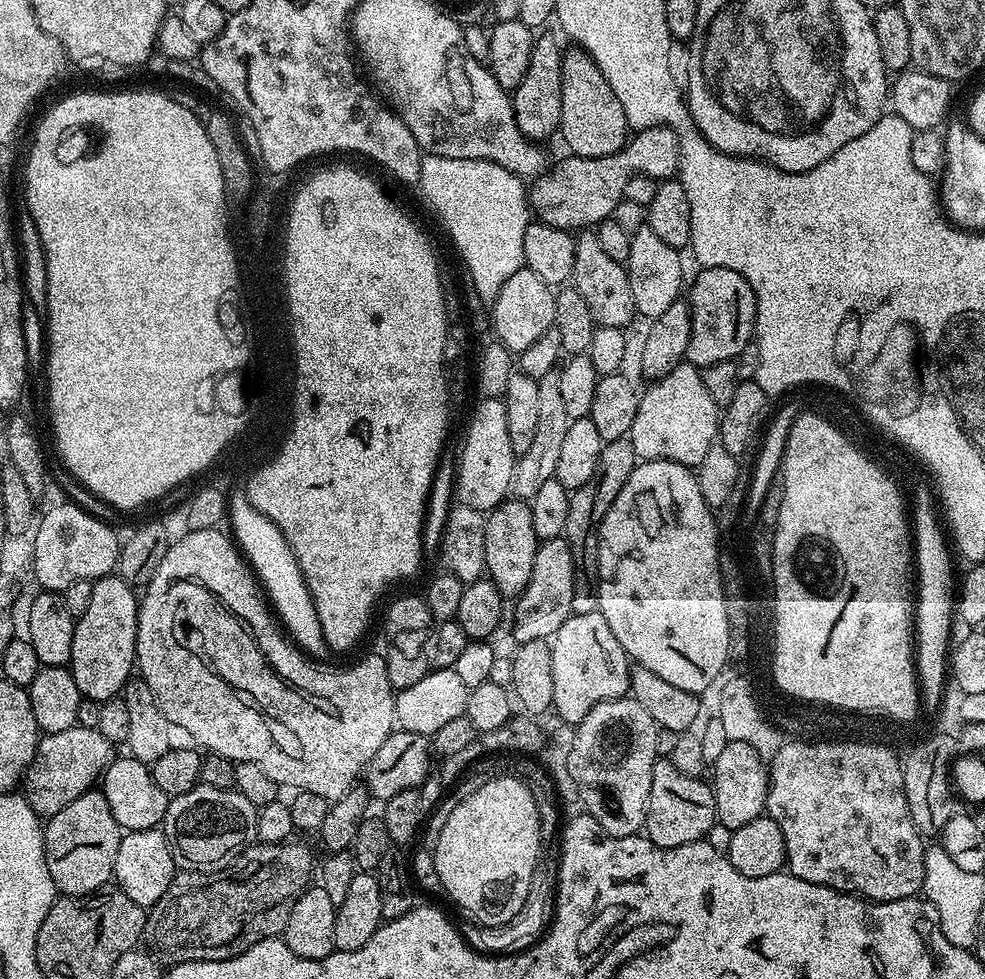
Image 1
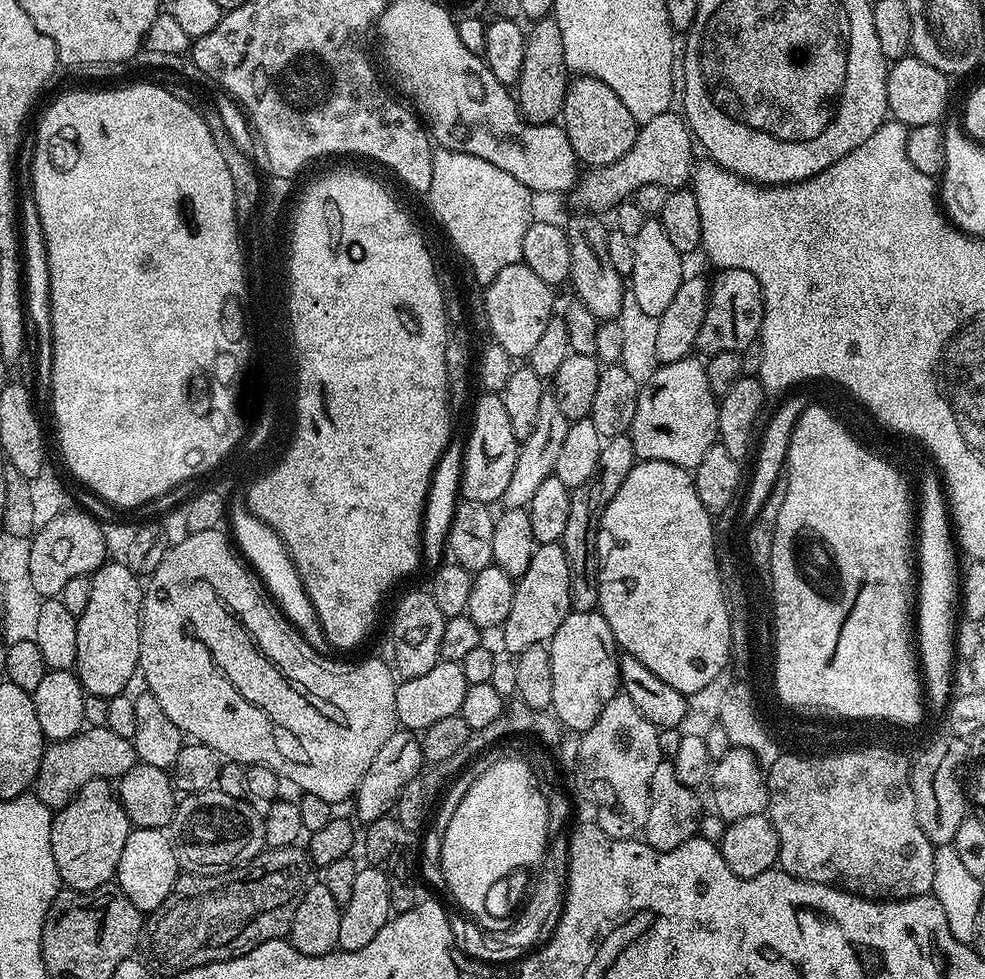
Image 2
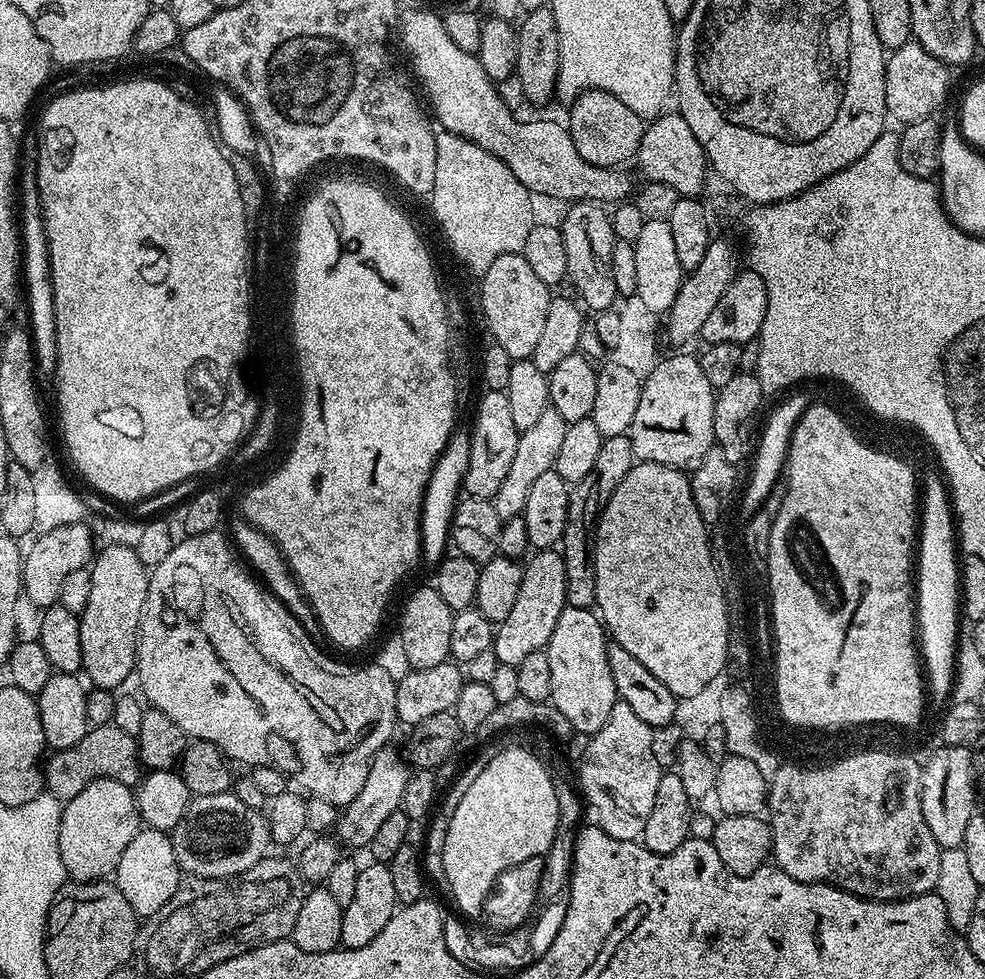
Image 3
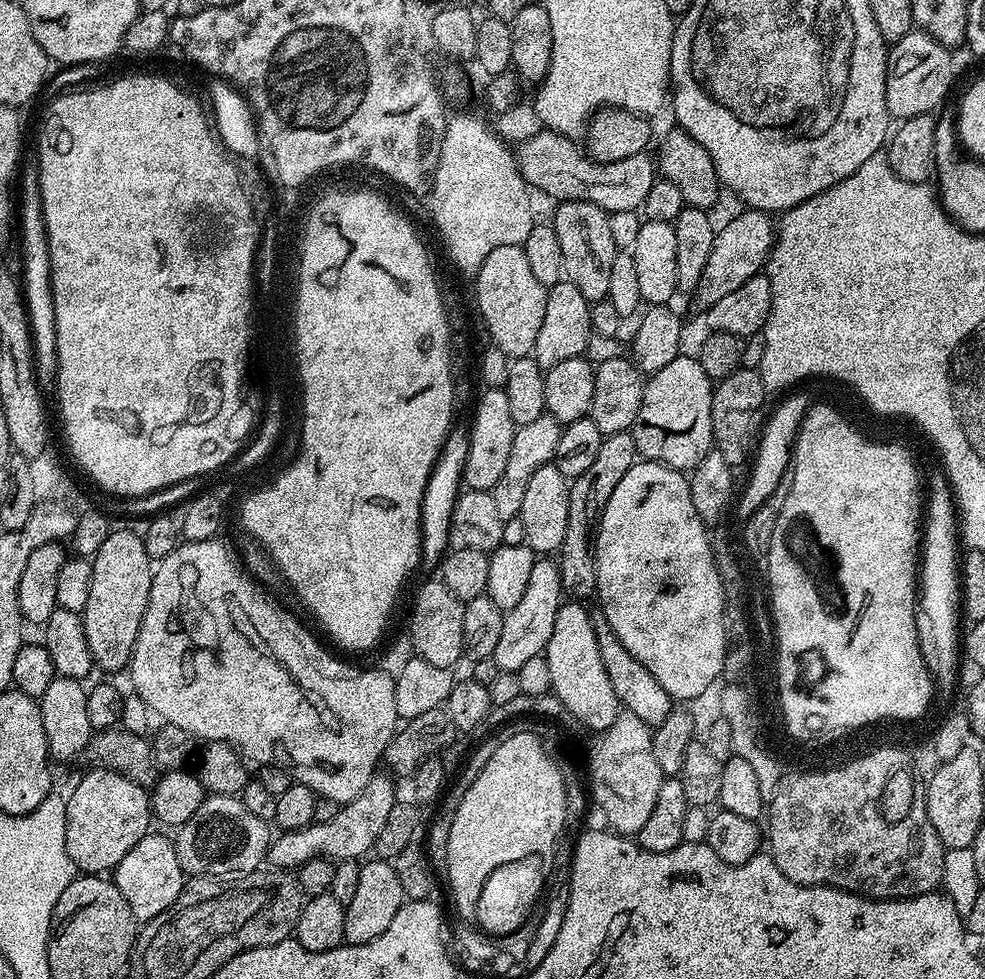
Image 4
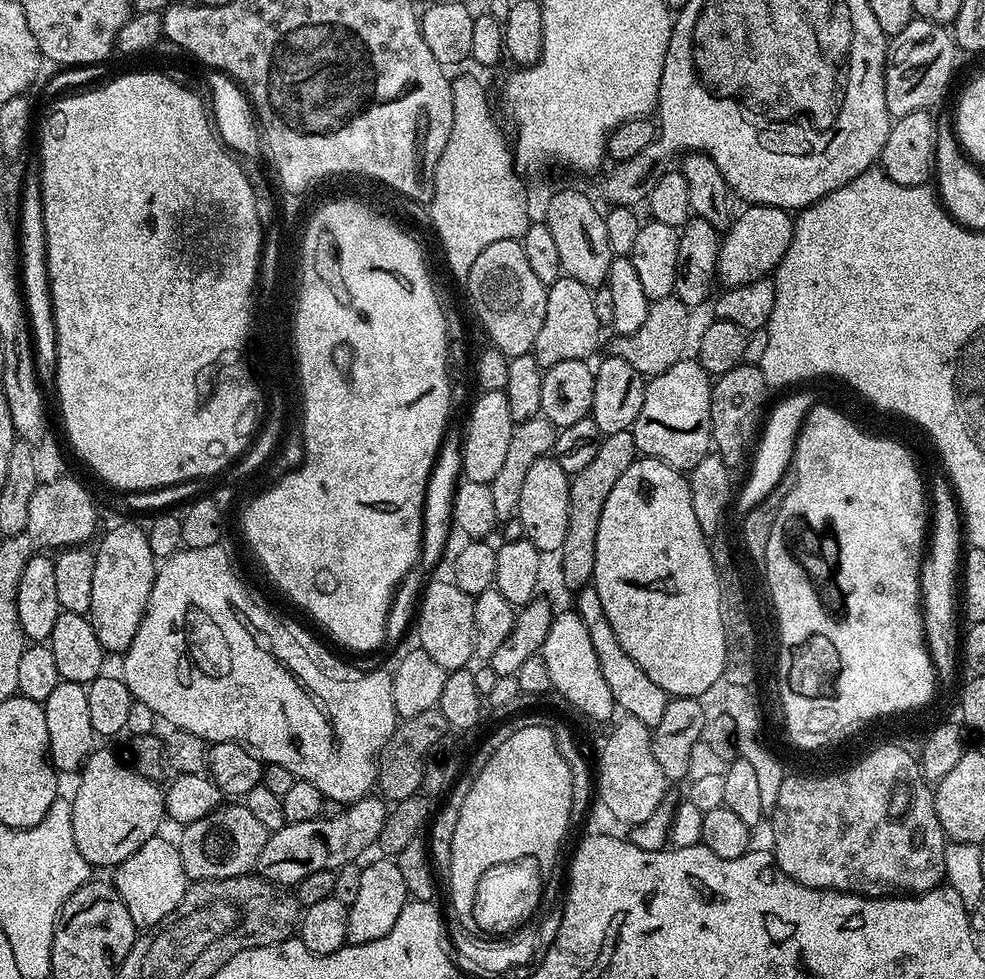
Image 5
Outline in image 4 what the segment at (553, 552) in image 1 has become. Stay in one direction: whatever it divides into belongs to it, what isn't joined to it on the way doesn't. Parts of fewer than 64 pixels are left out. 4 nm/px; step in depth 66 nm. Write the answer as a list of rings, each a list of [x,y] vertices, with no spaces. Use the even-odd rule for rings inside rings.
[[[536,558],[526,594],[522,594],[518,606],[504,613],[502,635],[498,637],[498,646],[494,646],[494,654],[491,656],[501,672],[517,672],[529,658],[541,655],[549,647],[550,634],[554,634],[554,618],[558,618],[563,596],[559,563],[552,558]]]

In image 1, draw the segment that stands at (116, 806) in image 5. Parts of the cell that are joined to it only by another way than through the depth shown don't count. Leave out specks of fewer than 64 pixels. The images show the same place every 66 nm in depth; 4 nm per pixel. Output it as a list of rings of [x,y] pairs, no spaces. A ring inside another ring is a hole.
[[[93,790],[74,798],[70,806],[65,806],[63,810],[58,810],[58,814],[47,817],[44,824],[46,866],[50,870],[50,878],[54,878],[57,893],[66,896],[88,896],[92,892],[101,891],[113,879],[114,858],[118,854],[121,835],[122,830],[114,820],[114,813],[110,810],[103,791],[100,790]]]

